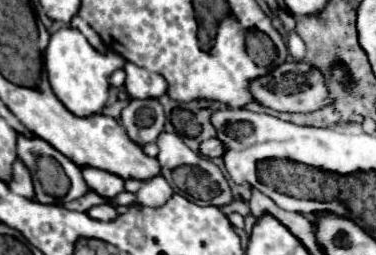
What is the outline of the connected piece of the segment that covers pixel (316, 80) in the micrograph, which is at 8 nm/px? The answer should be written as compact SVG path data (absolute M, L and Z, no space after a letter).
M283 62L273 68L269 74L255 78L249 82L249 92L253 102L259 106L277 110L277 112L311 112L329 104L327 88L323 84L323 76L317 68L303 62Z

